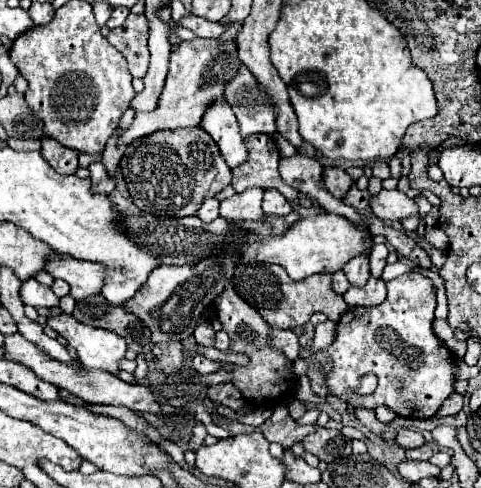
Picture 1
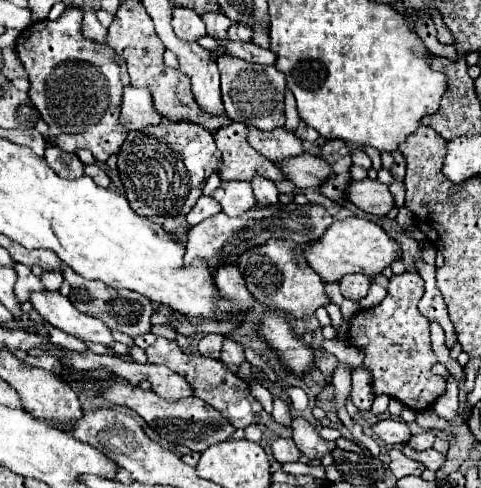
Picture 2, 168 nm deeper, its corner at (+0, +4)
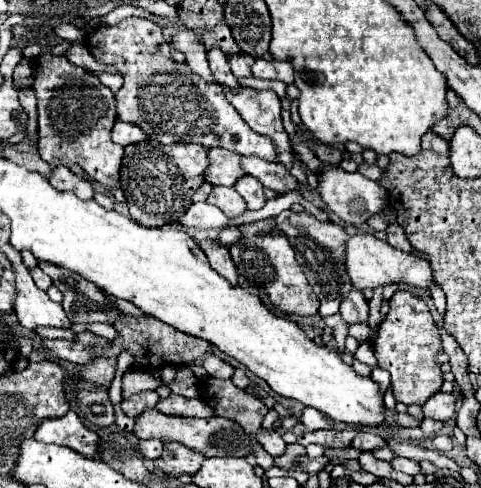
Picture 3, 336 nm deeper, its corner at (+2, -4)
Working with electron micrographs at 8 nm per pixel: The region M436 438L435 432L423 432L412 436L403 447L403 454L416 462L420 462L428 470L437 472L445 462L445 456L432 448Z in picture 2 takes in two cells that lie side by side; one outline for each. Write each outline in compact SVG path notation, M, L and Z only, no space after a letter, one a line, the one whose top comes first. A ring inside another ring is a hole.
M429 430L429 432L423 432L422 434L420 433L412 436L410 440L408 440L406 446L412 448L412 450L423 452L432 448L434 444L433 442L436 440L435 438L435 432Z
M404 445L402 452L405 456L412 460L416 460L416 462L420 462L424 467L433 472L440 470L446 460L441 452L434 450L433 448L423 452L418 452Z

